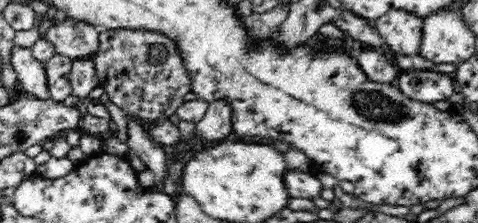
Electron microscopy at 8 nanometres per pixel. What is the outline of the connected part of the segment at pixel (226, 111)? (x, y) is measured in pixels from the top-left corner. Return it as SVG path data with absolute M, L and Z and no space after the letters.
M228 97L212 99L201 122L196 124L196 134L200 142L211 143L228 138L232 131L233 107Z

